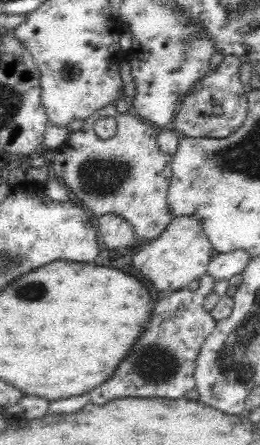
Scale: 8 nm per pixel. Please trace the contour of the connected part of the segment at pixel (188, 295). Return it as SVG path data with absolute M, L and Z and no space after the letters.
M204 274L199 278L199 288L195 291L180 289L171 292L166 299L155 301L154 313L140 337L140 343L132 349L132 355L120 363L116 375L90 391L90 402L106 405L112 399L136 397L140 399L184 398L186 391L195 389L195 367L198 354L206 338L216 328L212 314L203 308L204 298L212 293L214 278Z

